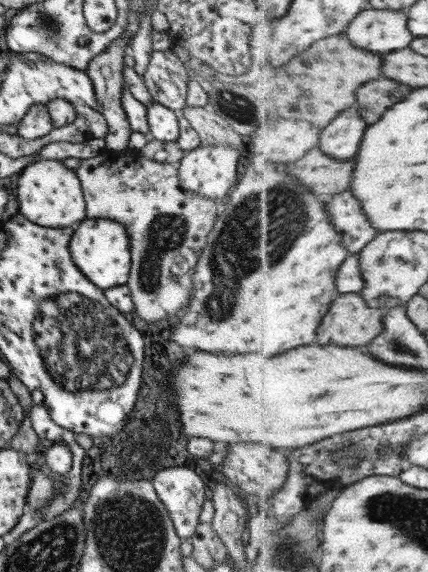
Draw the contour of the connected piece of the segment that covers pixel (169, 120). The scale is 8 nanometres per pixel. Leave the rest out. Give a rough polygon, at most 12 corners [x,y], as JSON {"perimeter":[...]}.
{"perimeter":[[157,102],[147,106],[147,136],[174,142],[176,112]]}

